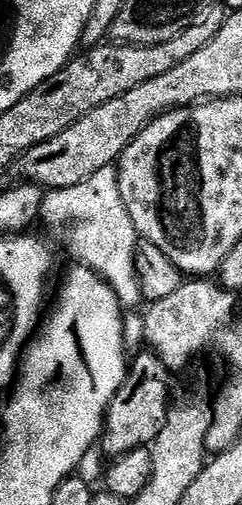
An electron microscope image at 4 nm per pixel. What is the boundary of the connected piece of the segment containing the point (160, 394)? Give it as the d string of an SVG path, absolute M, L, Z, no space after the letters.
M144 349L140 356L128 364L128 375L122 381L122 389L114 393L114 401L108 406L108 416L104 418L102 447L111 457L119 457L139 447L151 448L153 441L162 433L170 406L168 399L168 378L170 372L166 365L151 349Z

